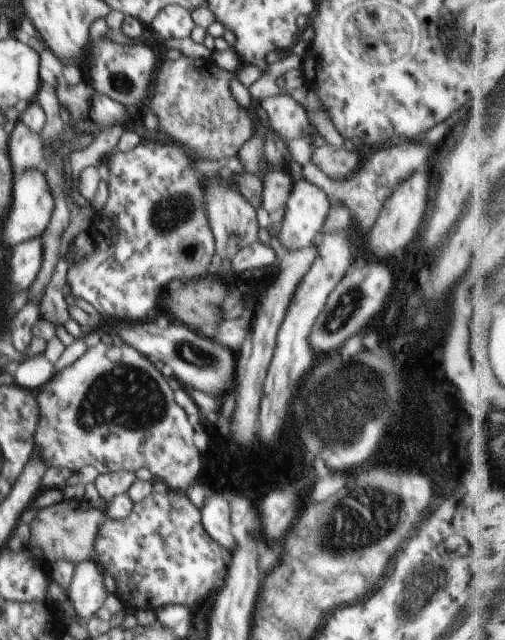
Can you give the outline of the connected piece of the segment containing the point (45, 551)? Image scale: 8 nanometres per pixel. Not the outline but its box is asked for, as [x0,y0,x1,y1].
[28,499,107,565]

